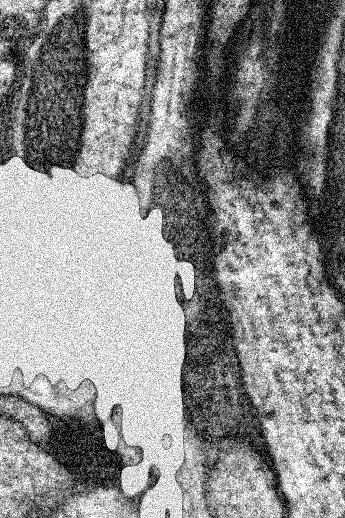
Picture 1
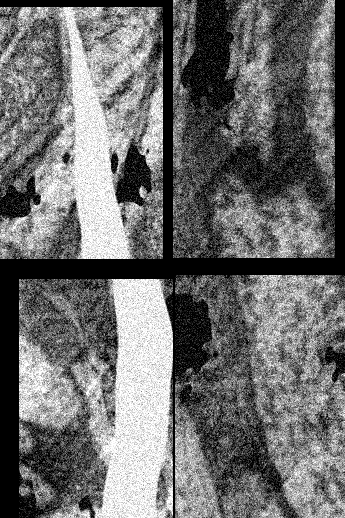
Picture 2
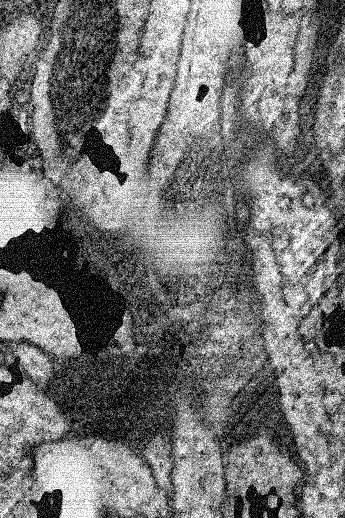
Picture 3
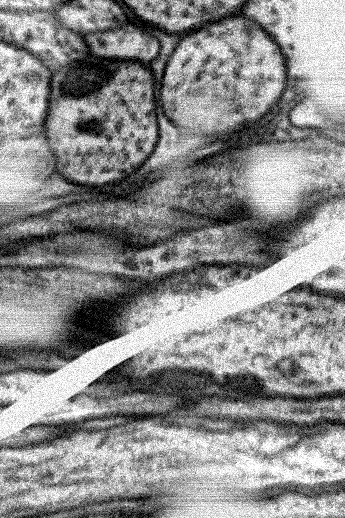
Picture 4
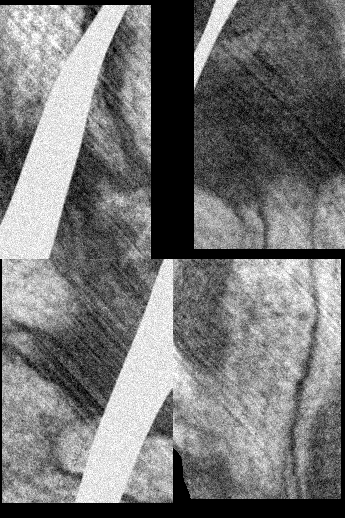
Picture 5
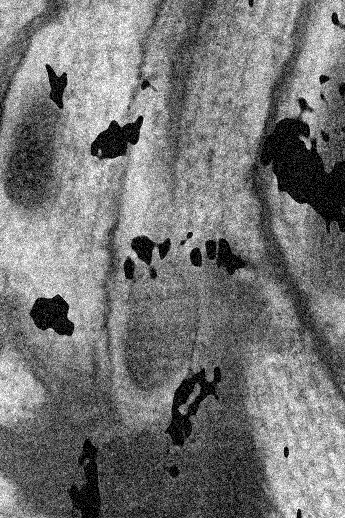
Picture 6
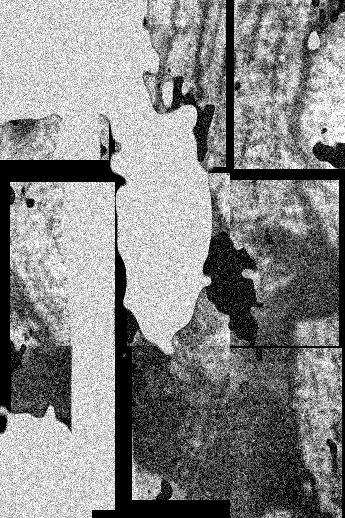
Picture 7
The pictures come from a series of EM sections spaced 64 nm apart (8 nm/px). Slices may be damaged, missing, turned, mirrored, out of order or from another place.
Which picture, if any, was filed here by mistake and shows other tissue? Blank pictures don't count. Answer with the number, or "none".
4

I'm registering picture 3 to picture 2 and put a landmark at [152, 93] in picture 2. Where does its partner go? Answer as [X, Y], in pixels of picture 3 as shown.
[183, 50]

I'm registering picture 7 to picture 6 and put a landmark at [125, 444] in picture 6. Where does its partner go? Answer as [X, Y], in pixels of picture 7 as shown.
[182, 383]

